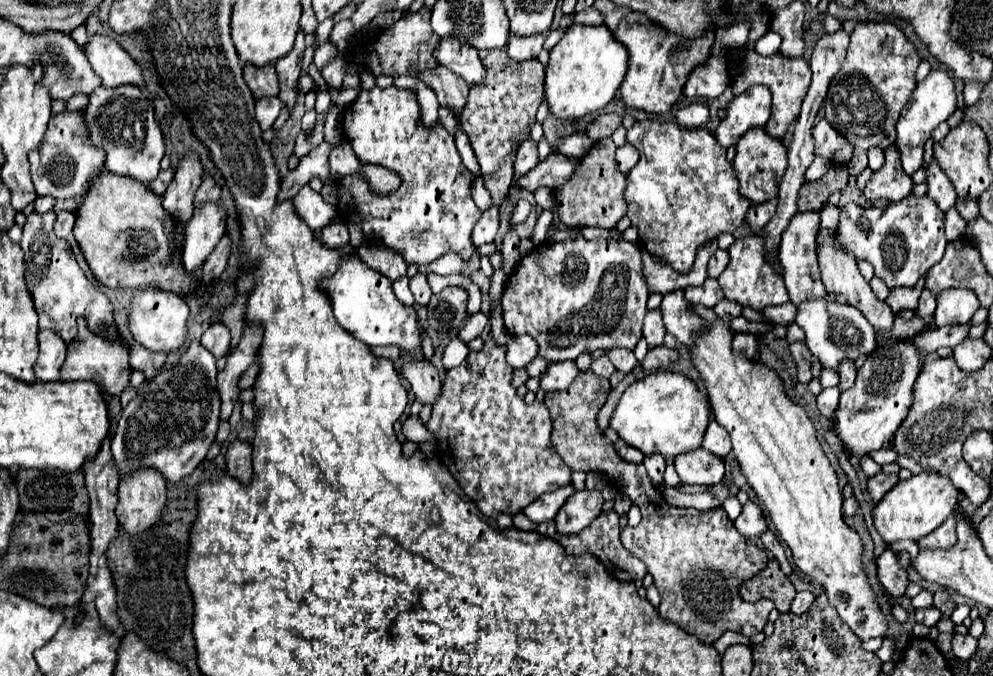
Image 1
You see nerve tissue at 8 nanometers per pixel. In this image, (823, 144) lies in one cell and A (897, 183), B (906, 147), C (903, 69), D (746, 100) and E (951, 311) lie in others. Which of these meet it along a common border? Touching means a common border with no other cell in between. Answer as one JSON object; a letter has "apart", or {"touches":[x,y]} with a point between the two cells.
{"A":"apart","B":"apart","C":{"touches":[843,136]},"D":"apart","E":"apart"}

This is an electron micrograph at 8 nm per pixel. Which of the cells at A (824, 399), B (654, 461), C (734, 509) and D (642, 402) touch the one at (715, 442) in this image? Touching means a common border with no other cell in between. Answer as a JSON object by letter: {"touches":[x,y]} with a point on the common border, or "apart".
{"A":"apart","B":"apart","C":"apart","D":{"touches":[705,432]}}

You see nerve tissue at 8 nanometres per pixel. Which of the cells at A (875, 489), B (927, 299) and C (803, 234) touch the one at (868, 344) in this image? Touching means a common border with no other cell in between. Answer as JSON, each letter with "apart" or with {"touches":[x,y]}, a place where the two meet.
{"A":"apart","B":"apart","C":{"touches":[812,298]}}

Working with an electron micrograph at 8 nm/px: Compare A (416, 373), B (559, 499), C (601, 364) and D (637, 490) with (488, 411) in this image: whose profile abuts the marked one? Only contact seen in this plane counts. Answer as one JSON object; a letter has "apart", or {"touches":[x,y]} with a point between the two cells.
{"A":{"touches":[439,393]},"B":{"touches":[544,494]},"C":"apart","D":{"touches":[561,457]}}

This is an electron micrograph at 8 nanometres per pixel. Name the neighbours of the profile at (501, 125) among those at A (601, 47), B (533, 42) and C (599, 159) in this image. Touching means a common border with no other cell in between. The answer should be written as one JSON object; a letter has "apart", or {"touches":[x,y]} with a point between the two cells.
{"A":{"touches":[545,75]},"B":{"touches":[517,61]},"C":"apart"}

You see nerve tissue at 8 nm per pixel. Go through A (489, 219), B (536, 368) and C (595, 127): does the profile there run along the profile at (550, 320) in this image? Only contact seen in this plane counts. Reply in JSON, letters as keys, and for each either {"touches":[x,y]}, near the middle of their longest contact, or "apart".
{"A":"apart","B":{"touches":[543,358]},"C":"apart"}

